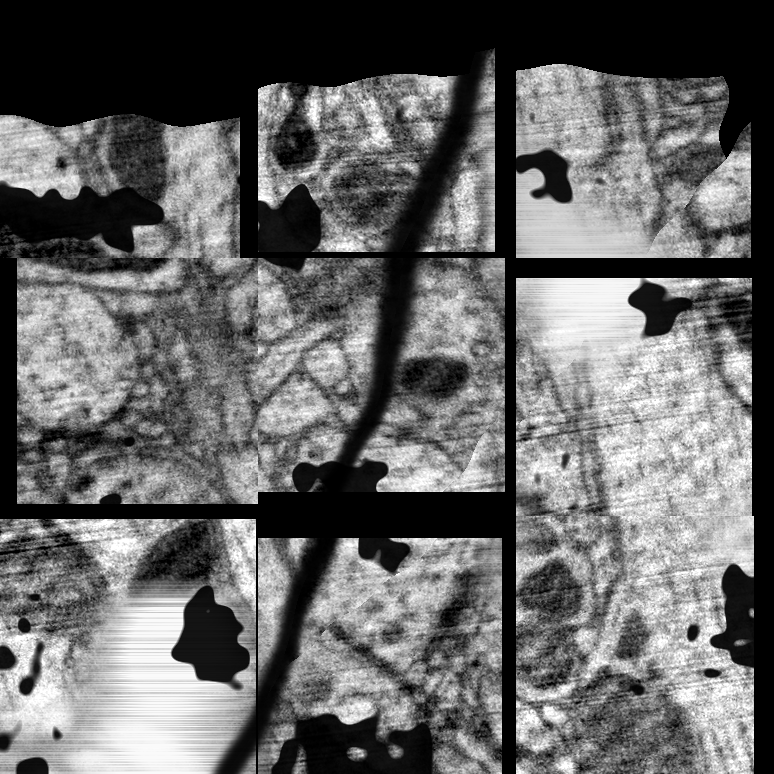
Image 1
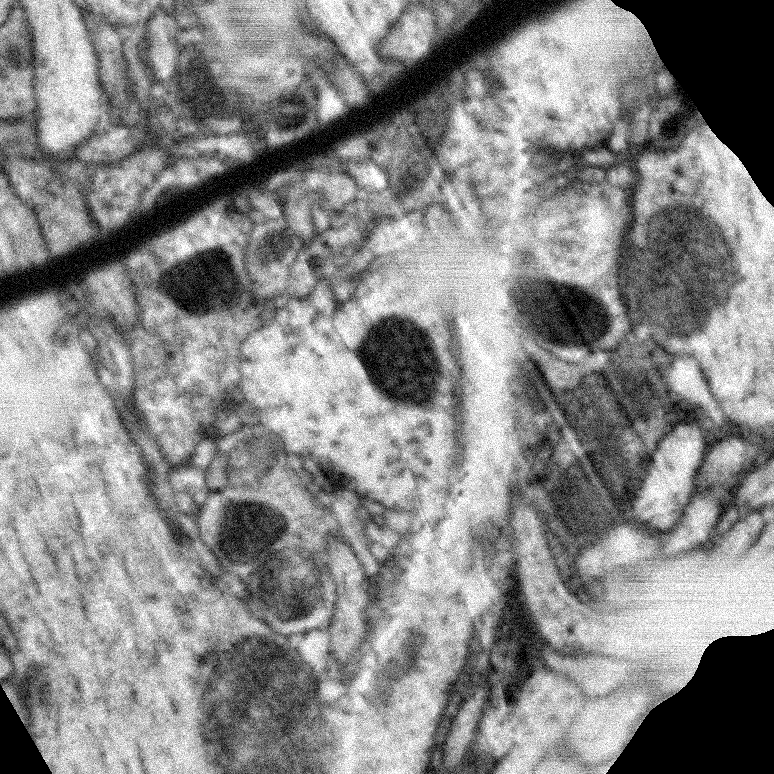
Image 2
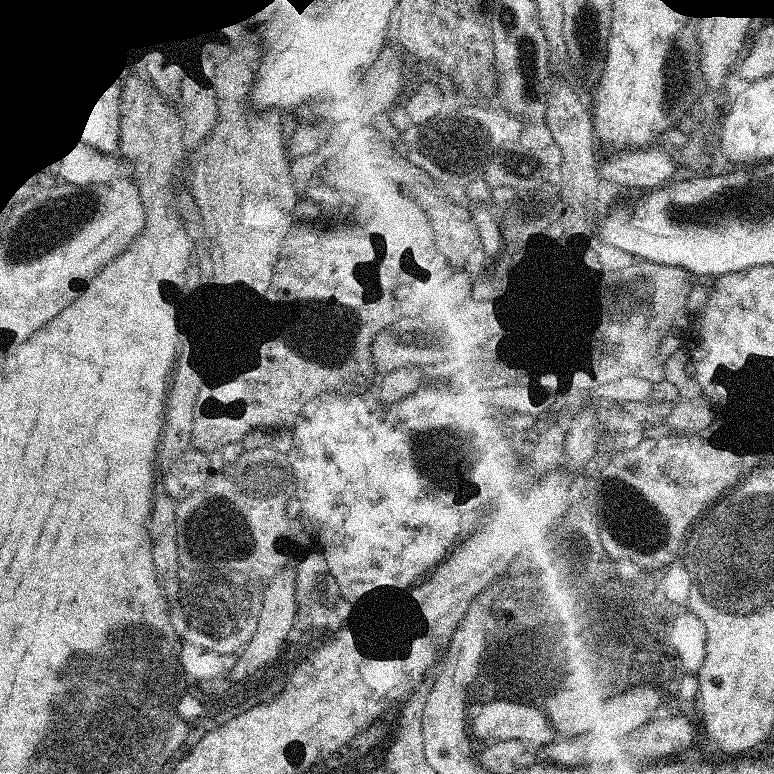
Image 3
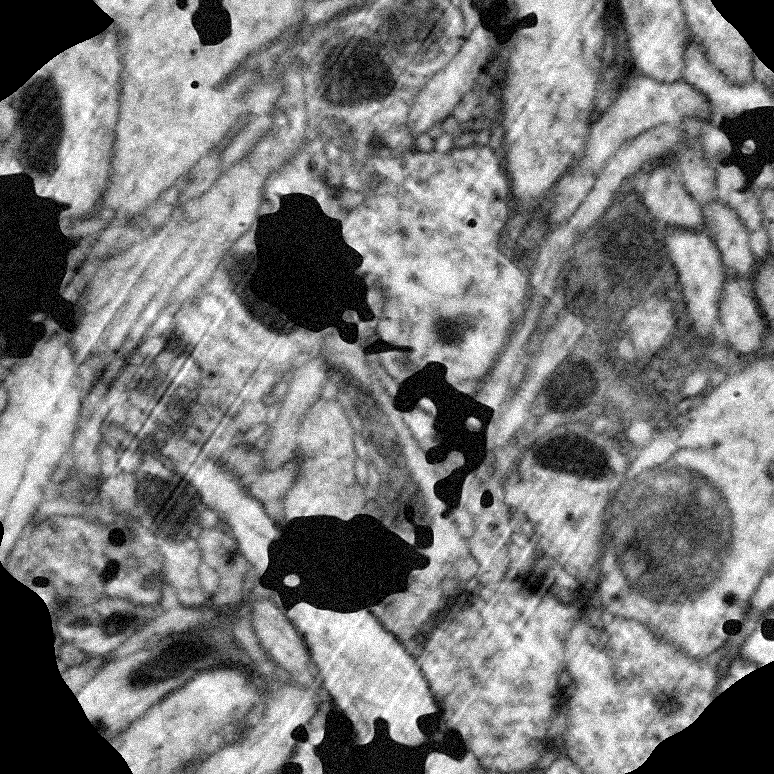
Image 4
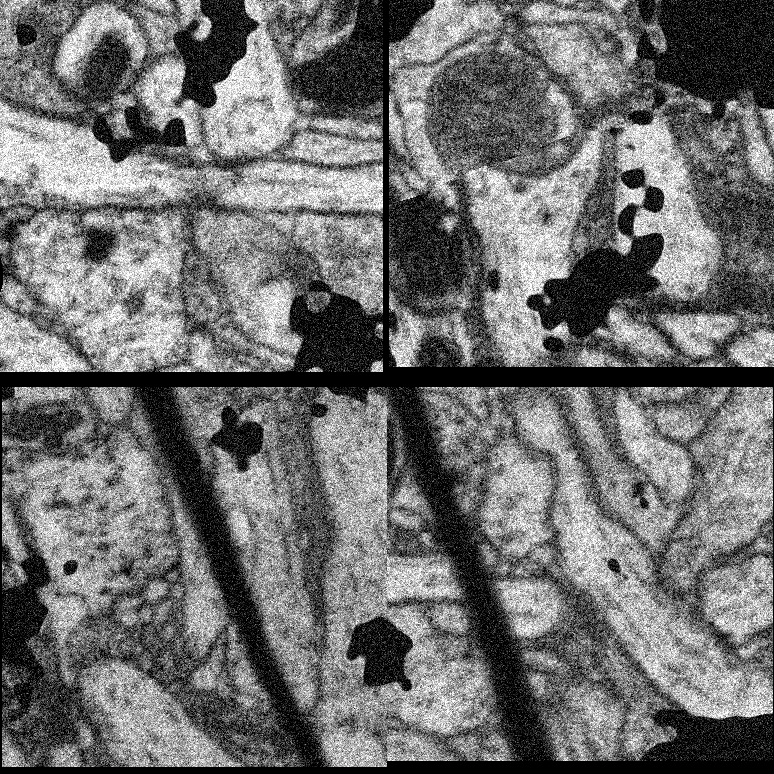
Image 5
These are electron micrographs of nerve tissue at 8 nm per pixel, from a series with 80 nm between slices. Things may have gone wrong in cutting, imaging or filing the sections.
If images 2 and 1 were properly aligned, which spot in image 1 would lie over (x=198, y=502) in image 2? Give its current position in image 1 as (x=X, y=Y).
(x=581, y=541)

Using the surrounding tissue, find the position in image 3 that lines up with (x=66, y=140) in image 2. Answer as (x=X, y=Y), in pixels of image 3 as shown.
(x=296, y=75)

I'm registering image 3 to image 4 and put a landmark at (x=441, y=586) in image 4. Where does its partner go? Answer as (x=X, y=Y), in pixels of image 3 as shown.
(x=670, y=333)

